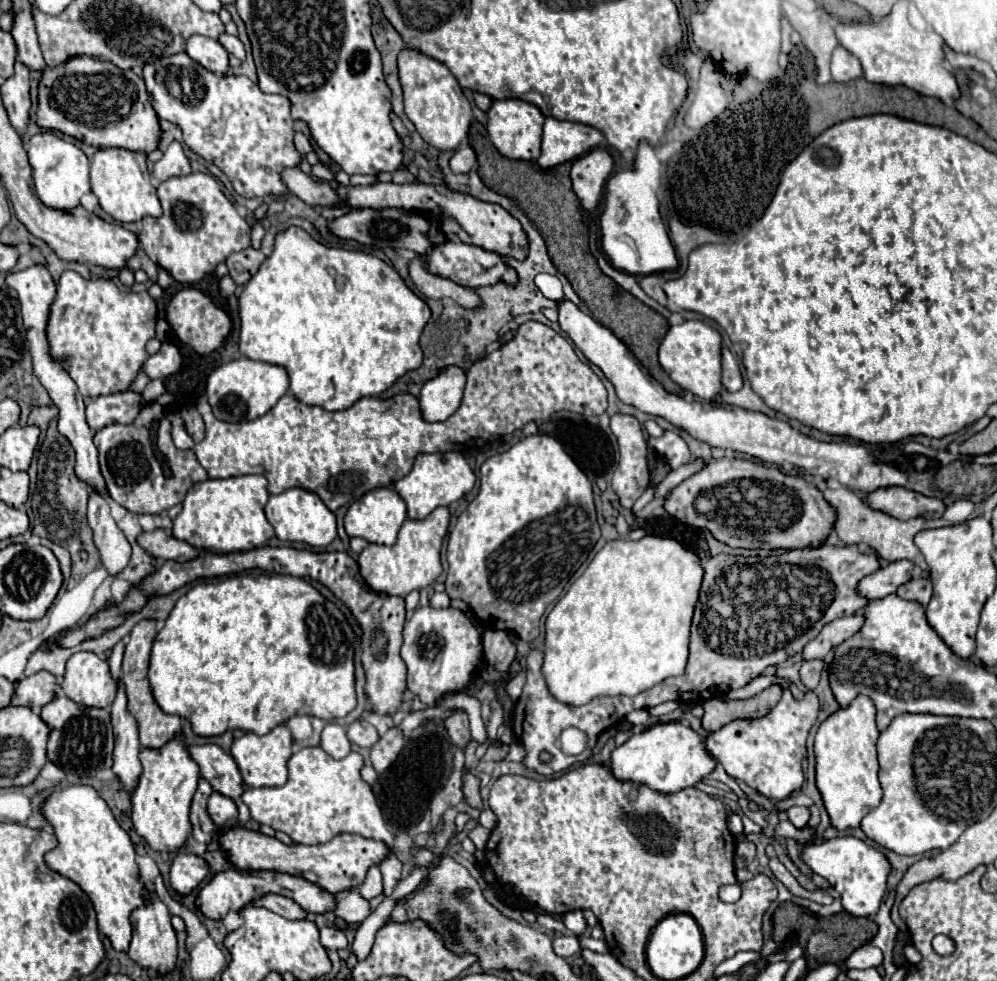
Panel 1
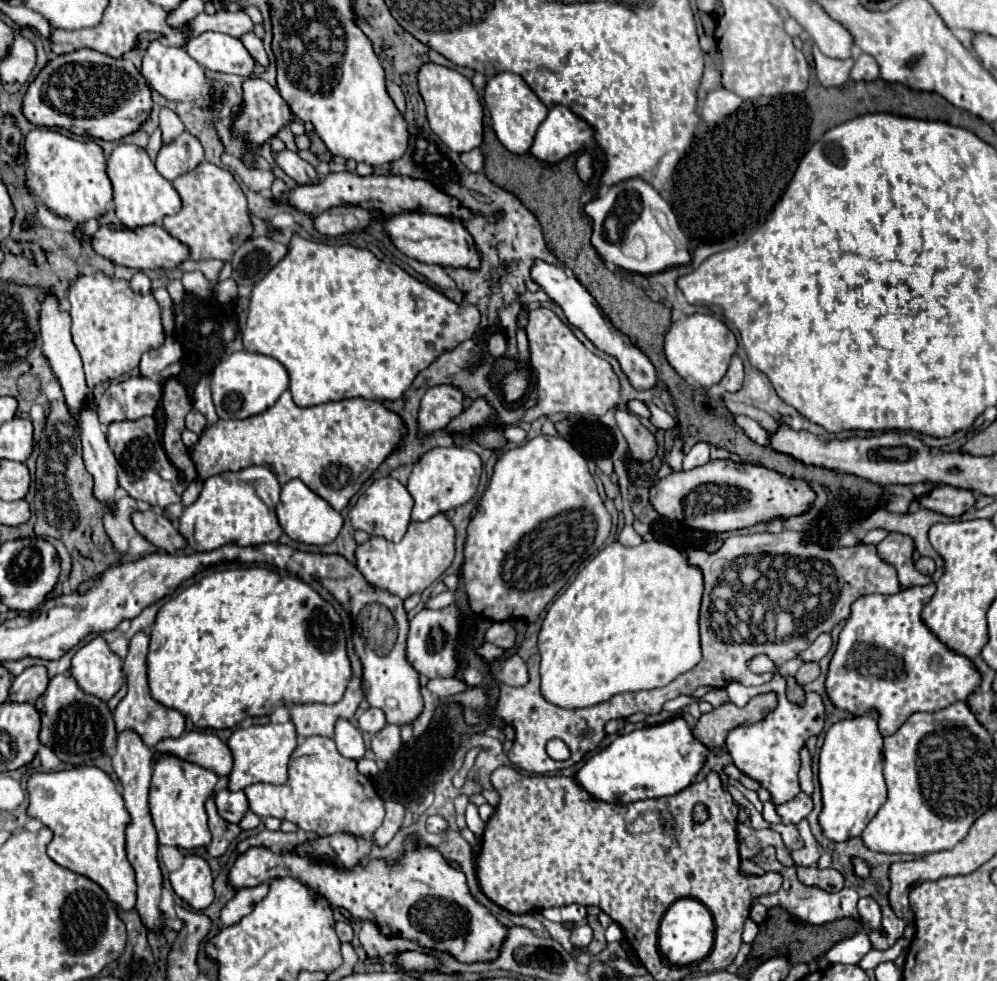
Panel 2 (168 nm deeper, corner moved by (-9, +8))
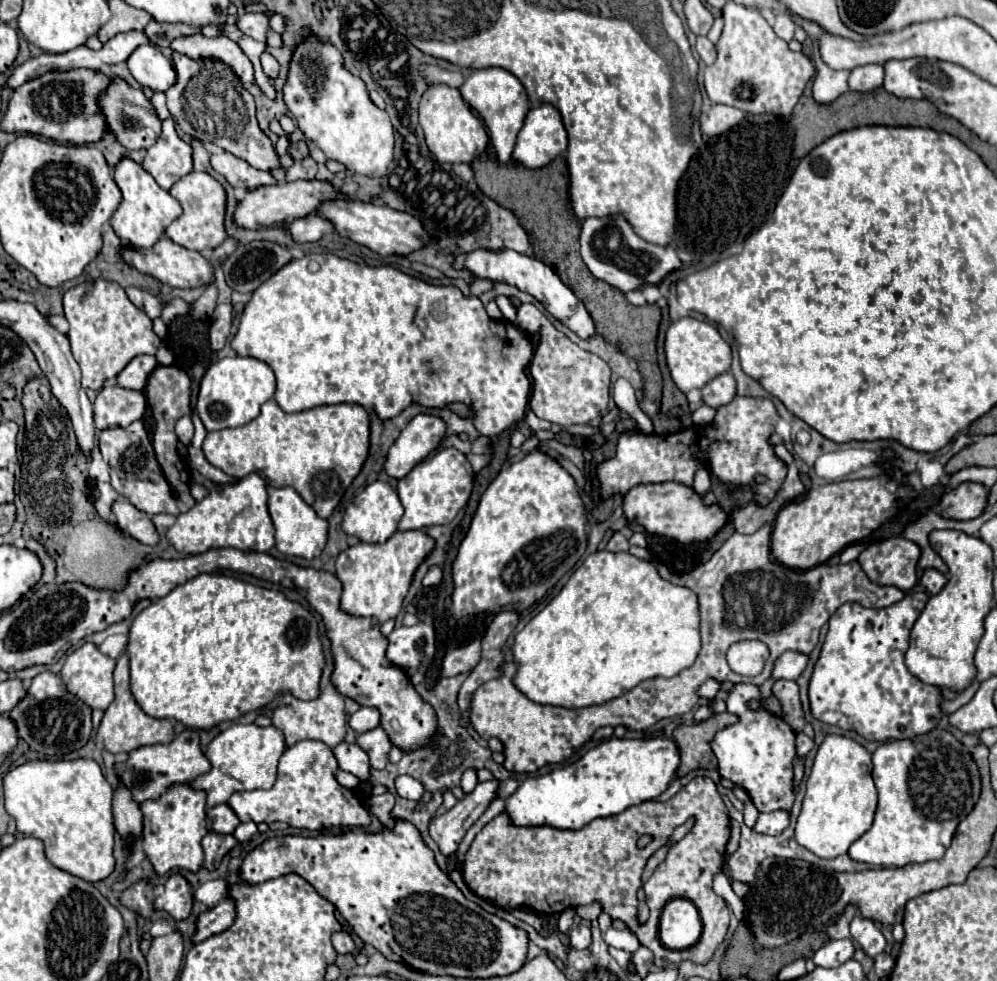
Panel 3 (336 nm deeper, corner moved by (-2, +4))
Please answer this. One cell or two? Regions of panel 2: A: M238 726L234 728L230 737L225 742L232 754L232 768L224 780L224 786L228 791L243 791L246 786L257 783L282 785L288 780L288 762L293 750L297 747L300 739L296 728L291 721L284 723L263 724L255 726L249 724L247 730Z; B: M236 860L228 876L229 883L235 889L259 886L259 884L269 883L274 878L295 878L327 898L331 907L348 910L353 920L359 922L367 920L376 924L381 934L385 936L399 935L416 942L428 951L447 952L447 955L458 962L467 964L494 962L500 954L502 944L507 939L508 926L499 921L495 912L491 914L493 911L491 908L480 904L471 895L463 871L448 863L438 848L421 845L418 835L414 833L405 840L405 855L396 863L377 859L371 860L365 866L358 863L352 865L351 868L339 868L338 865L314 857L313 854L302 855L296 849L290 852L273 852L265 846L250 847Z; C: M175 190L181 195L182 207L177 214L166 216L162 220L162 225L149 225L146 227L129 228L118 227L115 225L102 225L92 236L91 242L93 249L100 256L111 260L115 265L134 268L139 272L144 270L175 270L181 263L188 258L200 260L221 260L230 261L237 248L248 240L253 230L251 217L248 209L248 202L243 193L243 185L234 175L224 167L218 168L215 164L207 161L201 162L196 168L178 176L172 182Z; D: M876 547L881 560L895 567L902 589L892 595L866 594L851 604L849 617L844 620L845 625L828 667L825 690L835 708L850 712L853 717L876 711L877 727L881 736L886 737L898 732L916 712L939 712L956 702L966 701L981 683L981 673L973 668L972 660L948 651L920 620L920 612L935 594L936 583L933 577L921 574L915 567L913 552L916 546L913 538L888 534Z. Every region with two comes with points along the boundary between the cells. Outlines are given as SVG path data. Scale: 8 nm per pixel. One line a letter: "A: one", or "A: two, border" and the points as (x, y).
A: one
B: one
C: two, border (162, 224), (186, 246), (189, 254), (188, 257)
D: two, border (934, 581), (927, 582), (924, 585), (902, 588)

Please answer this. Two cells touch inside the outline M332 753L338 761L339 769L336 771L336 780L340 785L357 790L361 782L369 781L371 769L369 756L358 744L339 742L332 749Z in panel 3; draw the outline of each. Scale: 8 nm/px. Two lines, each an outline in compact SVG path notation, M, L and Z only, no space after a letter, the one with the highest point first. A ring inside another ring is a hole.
M346 741L339 742L332 749L336 761L338 761L339 770L350 772L361 782L369 781L369 771L371 769L369 756L356 743L348 743Z
M345 770L336 771L336 780L340 783L340 785L345 788L355 789L357 790L358 785L361 784L360 778L350 774L350 772L346 772Z

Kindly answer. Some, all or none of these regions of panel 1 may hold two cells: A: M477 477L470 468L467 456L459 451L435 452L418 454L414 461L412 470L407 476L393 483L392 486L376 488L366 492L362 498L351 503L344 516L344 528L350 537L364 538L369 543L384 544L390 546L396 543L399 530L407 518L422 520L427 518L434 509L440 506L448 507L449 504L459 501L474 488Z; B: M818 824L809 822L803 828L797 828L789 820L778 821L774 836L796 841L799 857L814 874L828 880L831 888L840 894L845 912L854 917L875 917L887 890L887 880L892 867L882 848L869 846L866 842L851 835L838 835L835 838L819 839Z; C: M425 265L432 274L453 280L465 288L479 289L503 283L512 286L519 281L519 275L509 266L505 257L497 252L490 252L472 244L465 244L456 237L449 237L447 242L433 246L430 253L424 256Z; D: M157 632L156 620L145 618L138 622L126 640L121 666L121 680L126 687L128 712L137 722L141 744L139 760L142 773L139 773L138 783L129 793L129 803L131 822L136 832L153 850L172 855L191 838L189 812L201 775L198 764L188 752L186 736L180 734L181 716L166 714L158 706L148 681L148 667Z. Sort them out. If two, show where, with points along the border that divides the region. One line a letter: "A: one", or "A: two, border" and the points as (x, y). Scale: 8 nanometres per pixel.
A: two, border (392, 485), (405, 503), (407, 517)
B: one
C: one
D: two, border (179, 733), (160, 747), (141, 747)

